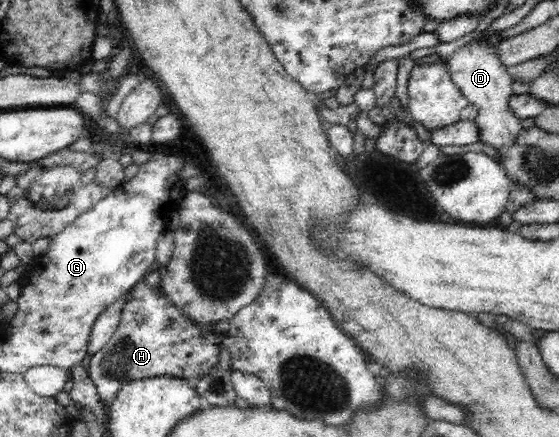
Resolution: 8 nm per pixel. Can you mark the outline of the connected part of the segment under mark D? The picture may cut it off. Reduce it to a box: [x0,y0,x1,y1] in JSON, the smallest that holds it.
[446,37,523,152]

